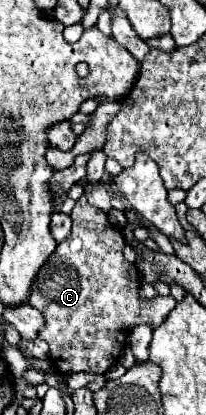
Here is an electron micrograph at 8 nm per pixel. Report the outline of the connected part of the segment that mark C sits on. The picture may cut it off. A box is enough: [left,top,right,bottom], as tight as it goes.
[29,193,177,373]

